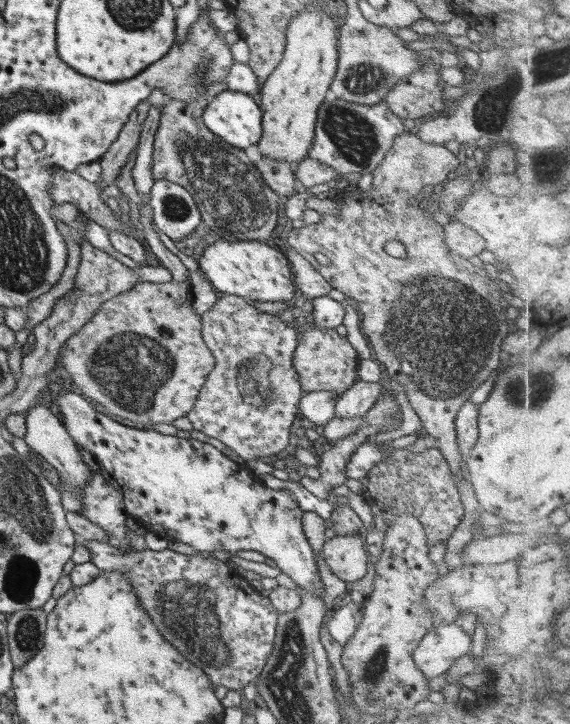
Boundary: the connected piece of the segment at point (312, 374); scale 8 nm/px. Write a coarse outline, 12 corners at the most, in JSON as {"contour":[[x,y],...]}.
{"contour":[[335,329],[300,331],[292,361],[303,394],[339,396],[359,357]]}

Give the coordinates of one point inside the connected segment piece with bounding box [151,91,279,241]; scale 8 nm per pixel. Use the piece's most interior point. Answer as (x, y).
(227, 188)

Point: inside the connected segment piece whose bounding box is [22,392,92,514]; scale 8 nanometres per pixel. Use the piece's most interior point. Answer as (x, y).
(44, 434)

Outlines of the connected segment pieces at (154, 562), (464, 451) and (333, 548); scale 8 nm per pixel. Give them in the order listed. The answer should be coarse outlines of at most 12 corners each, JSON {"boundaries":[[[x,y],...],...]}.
{"boundaries":[[[78,540],[211,685],[253,683],[279,613],[213,556]],[[467,400],[454,418],[463,458],[478,437],[477,407]],[[352,533],[322,545],[325,565],[343,583],[366,574],[370,557]]]}

